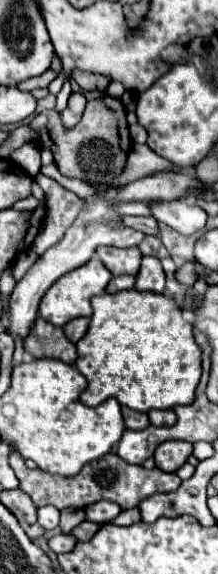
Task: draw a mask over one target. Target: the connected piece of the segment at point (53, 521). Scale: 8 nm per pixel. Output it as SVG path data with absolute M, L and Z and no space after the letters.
M49 505L41 507L39 509L39 525L43 529L57 529L59 527L59 511L57 511L57 507L49 507Z

